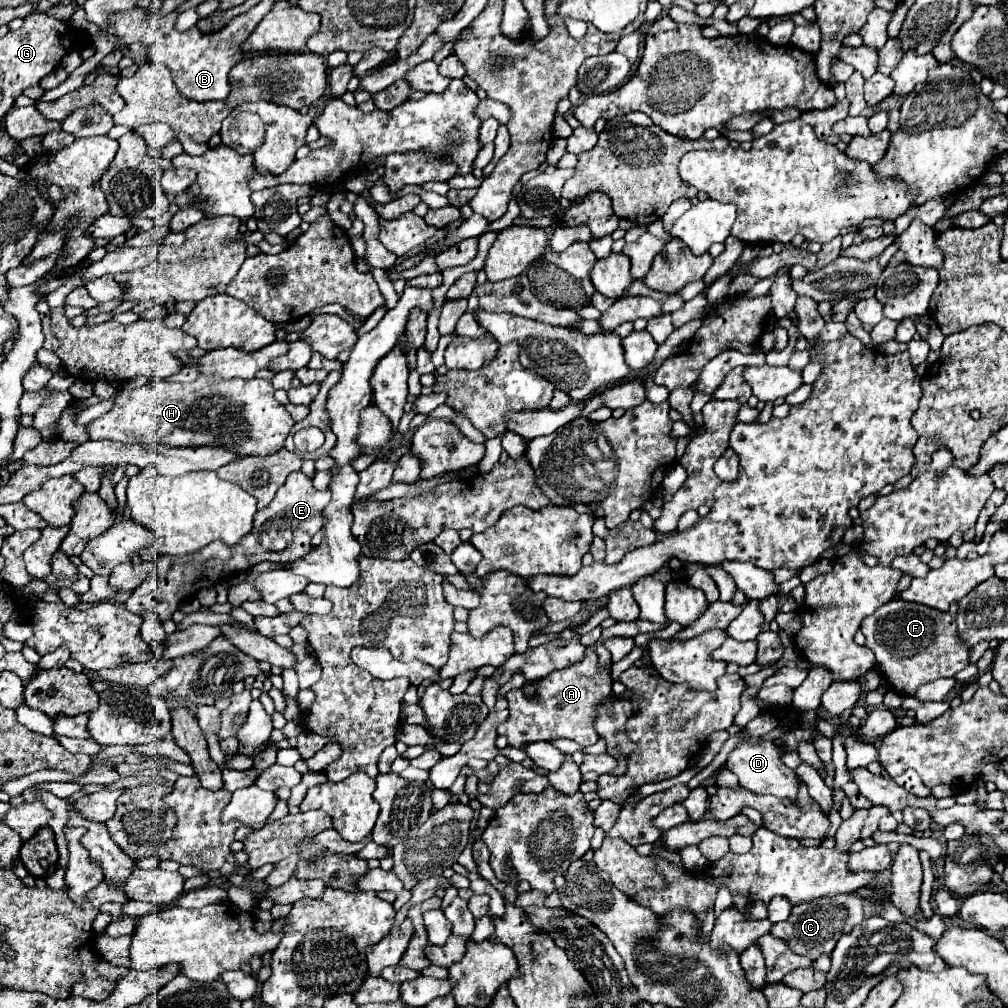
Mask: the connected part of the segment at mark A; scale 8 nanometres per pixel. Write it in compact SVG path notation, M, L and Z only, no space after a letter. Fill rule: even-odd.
M598 645L586 647L586 655L582 661L566 669L558 669L546 675L544 679L536 681L534 683L536 693L532 697L528 697L522 687L506 693L510 715L504 723L498 725L496 731L498 735L504 735L508 739L510 747L524 751L528 743L552 741L558 737L572 739L580 747L590 747L598 741L598 733L594 729L596 713L598 713L598 707L602 705L602 699L612 695L614 681L610 675L610 665L600 667L596 647Z

